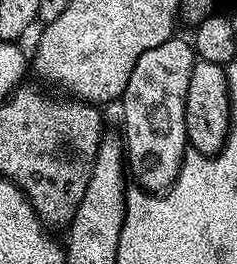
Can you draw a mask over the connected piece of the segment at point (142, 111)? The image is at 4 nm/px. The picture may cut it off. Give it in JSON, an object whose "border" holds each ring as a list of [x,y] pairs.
{"border":[[[171,37],[157,48],[149,48],[137,64],[121,99],[125,162],[134,181],[144,190],[162,192],[170,188],[179,174],[183,155],[189,149],[185,124],[185,100],[189,76],[193,72],[195,51],[186,37]]]}

